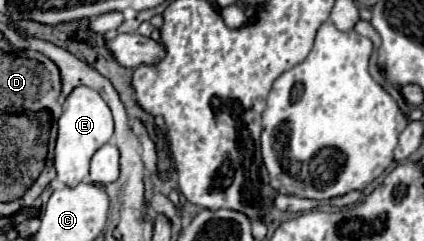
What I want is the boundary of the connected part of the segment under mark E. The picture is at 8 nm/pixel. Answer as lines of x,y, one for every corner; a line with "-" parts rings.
77,86
63,102
63,114
59,116
59,136
55,144
55,170
57,180
65,186
77,186
89,176
89,160
97,148
109,142
113,136
113,118
105,100
89,86

